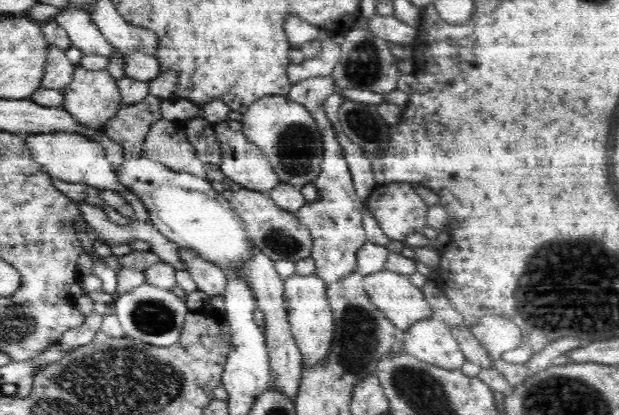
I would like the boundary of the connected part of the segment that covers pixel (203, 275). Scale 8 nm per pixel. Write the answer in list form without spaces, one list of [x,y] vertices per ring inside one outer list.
[[[179,247],[177,254],[185,263],[187,272],[196,282],[199,290],[207,293],[210,297],[224,293],[226,278],[216,264],[203,260],[203,257],[190,248]]]

